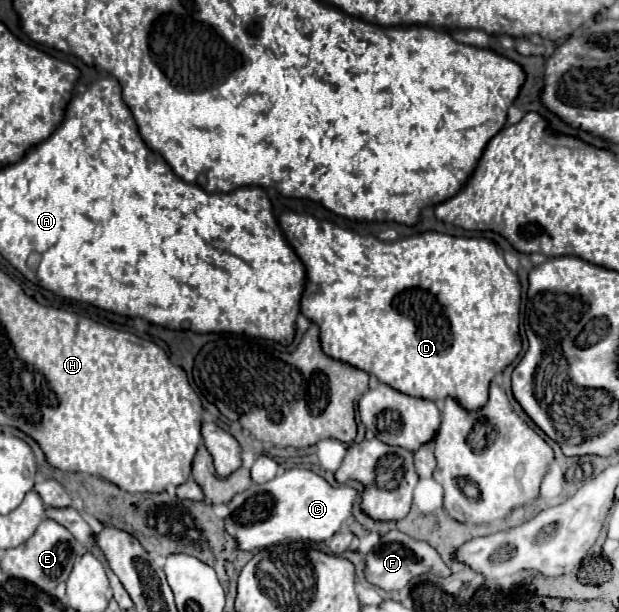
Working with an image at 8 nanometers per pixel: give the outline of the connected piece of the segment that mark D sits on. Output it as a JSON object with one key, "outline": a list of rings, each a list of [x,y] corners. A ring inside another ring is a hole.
{"outline":[[[281,213],[279,215],[279,227],[291,245],[291,249],[299,255],[301,263],[305,265],[305,289],[301,295],[301,313],[319,325],[319,337],[321,337],[321,347],[323,351],[343,363],[349,363],[369,375],[375,375],[381,383],[391,385],[393,389],[413,395],[413,397],[423,397],[423,399],[445,399],[453,397],[463,409],[475,411],[485,405],[489,397],[489,383],[491,379],[501,373],[521,351],[521,337],[519,337],[519,303],[521,303],[521,285],[517,275],[507,267],[503,259],[503,251],[499,245],[491,239],[485,237],[453,237],[437,231],[425,231],[413,237],[405,237],[399,241],[379,241],[373,235],[359,235],[355,231],[343,229],[339,225],[333,225],[329,221],[317,221],[311,215],[303,213]]]}

